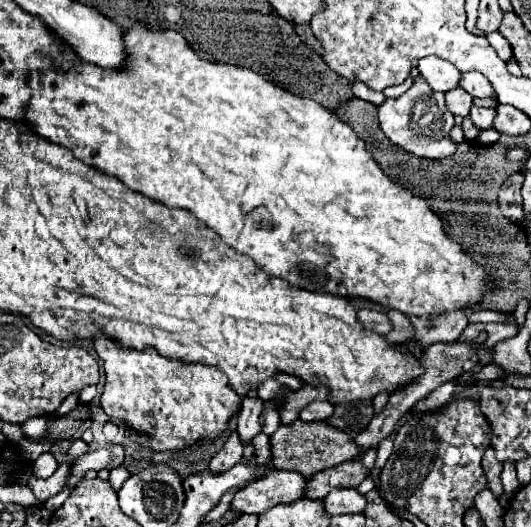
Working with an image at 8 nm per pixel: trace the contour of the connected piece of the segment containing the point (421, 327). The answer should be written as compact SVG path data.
M456 311L456 313L446 313L446 315L436 315L436 317L428 317L428 319L420 319L420 317L410 317L410 323L414 325L414 337L420 345L432 345L432 343L448 343L448 341L456 341L462 331L468 325L468 319L464 315L464 311Z

